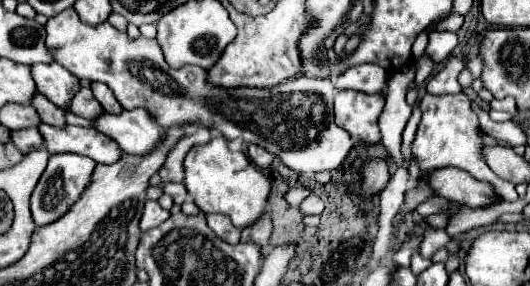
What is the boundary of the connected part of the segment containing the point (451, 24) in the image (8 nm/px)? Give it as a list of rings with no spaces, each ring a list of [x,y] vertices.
[[[447,17],[436,25],[433,31],[458,31],[461,25],[463,25],[463,17]]]

